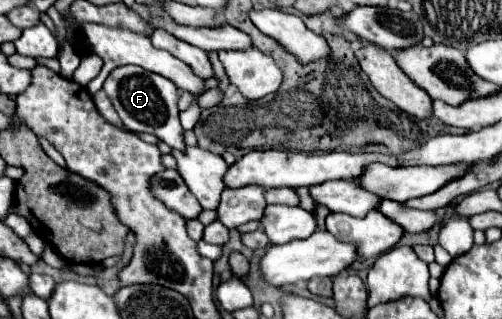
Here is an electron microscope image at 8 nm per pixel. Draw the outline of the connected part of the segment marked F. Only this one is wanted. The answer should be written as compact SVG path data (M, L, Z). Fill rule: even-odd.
M126 65L126 67L114 69L108 75L108 79L104 81L104 91L108 93L124 127L128 127L130 131L138 131L138 133L152 133L152 135L160 137L164 143L168 143L172 149L186 151L184 129L178 119L180 111L176 111L180 91L170 79L164 79L150 71L144 71L142 67Z

